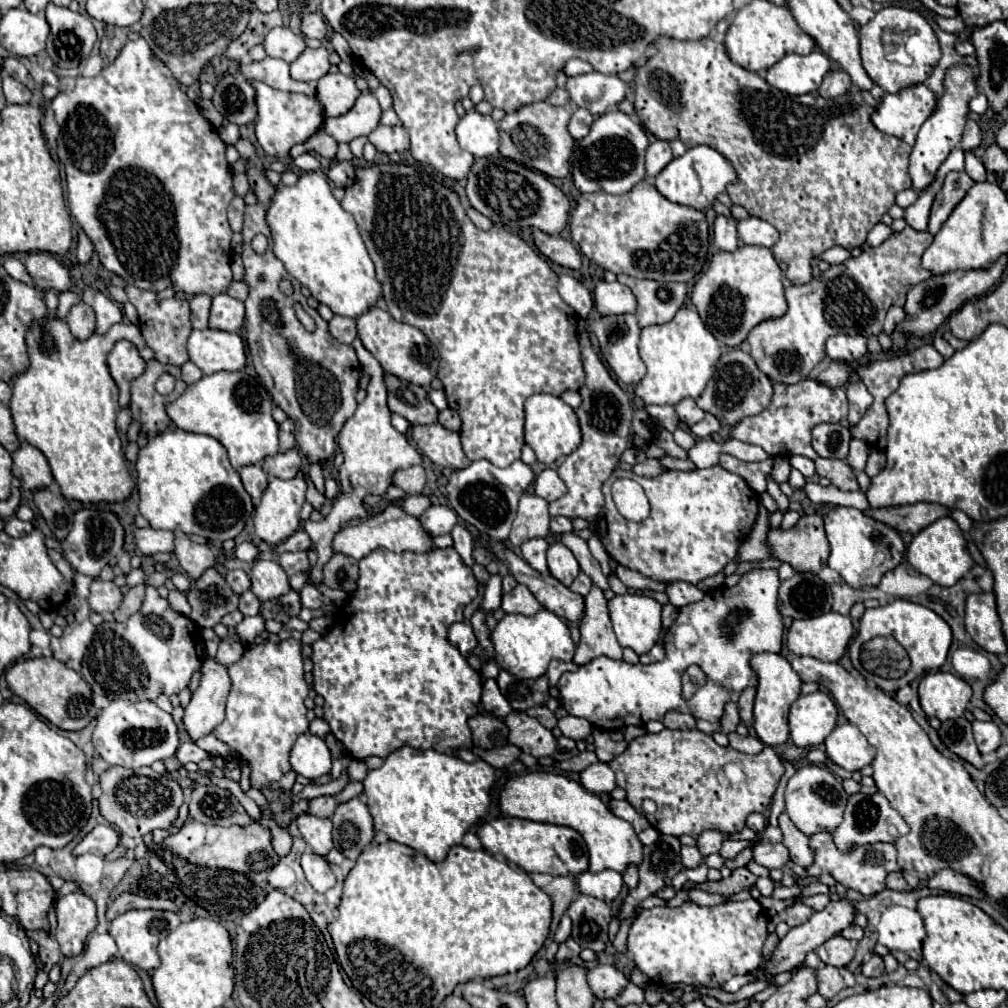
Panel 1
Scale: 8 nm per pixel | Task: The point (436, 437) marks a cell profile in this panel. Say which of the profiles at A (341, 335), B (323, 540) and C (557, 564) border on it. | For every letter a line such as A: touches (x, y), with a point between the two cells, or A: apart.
A: apart
B: touches (417, 449)
C: apart

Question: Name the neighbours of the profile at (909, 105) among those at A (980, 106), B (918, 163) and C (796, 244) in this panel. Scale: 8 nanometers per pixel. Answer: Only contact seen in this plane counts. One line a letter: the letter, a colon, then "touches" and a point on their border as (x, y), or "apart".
A: apart
B: touches (925, 120)
C: touches (886, 132)

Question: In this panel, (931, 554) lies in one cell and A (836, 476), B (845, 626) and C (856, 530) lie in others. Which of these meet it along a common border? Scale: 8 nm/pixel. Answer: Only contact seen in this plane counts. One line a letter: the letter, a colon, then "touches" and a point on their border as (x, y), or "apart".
A: apart
B: apart
C: touches (905, 549)

